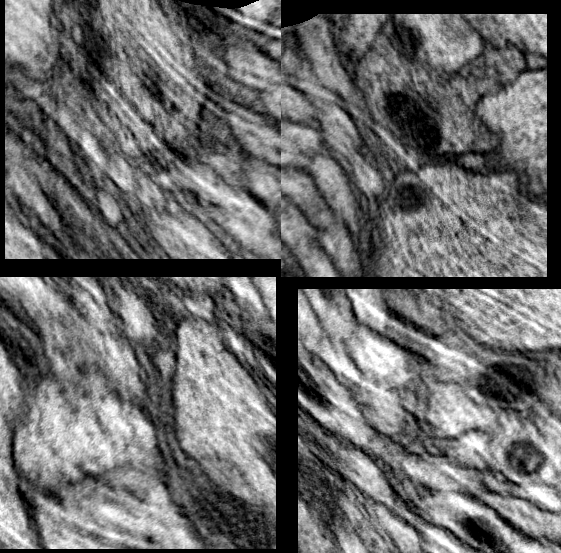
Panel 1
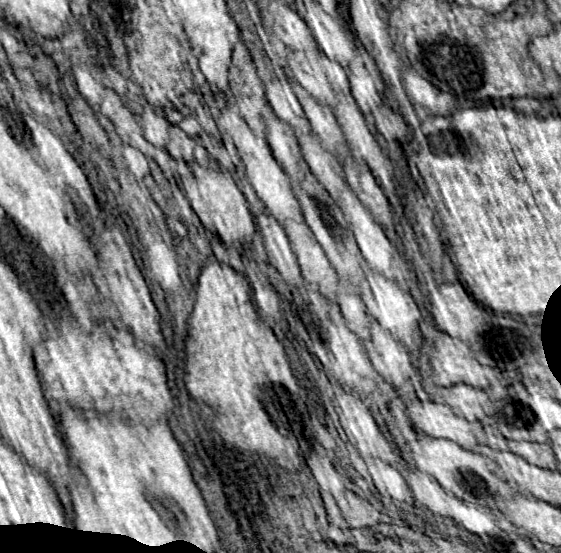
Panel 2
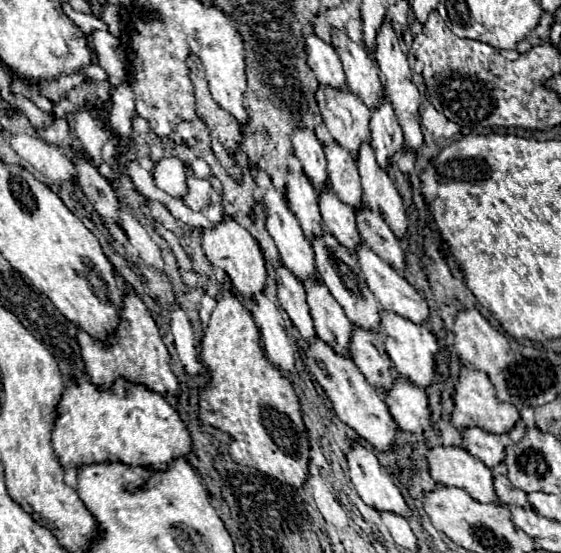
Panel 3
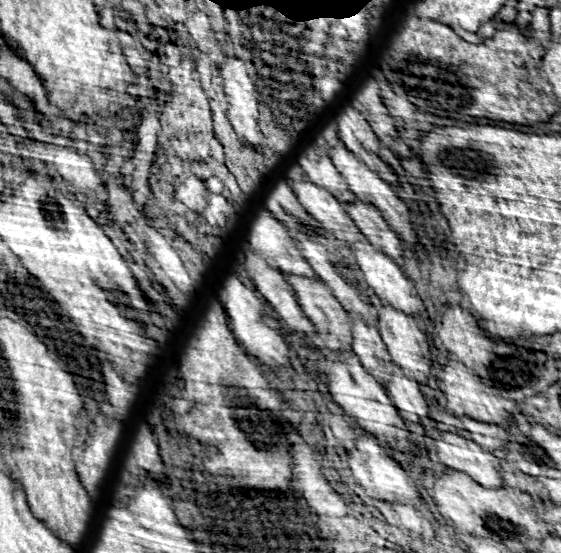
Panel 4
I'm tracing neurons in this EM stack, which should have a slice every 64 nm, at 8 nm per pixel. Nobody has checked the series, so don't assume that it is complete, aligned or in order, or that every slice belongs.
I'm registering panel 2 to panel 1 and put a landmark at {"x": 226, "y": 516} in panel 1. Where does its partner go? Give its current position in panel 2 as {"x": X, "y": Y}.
{"x": 217, "y": 463}

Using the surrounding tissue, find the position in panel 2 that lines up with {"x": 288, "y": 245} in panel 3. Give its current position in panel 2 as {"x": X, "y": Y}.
{"x": 278, "y": 200}

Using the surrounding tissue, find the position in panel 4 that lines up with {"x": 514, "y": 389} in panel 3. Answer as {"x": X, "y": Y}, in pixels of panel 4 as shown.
{"x": 491, "y": 381}

